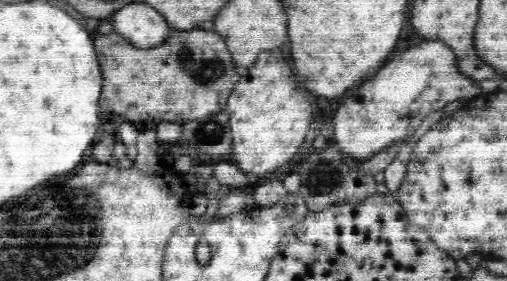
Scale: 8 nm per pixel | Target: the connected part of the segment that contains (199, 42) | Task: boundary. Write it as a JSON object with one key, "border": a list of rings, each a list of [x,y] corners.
{"border":[[[201,27],[189,30],[171,31],[167,39],[153,48],[138,49],[128,43],[121,34],[99,35],[93,33],[93,42],[100,60],[101,74],[104,77],[100,106],[102,112],[117,113],[131,123],[157,123],[175,121],[188,123],[224,111],[228,97],[240,77],[235,73],[235,64],[225,41],[215,31],[204,31]]]}

